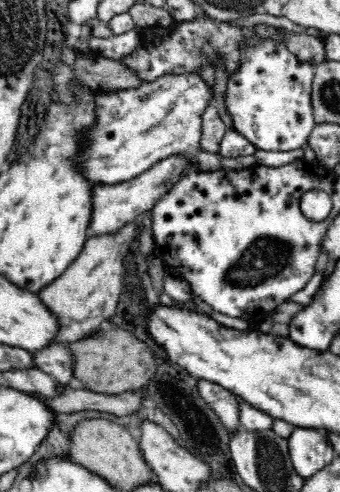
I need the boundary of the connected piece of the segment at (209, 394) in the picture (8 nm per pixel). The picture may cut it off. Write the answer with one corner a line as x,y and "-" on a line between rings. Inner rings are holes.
202,380
198,383
200,395
202,399
216,412
220,421
229,433
234,433
241,428
240,420
238,419
238,403
240,399
230,390
224,389
217,383

